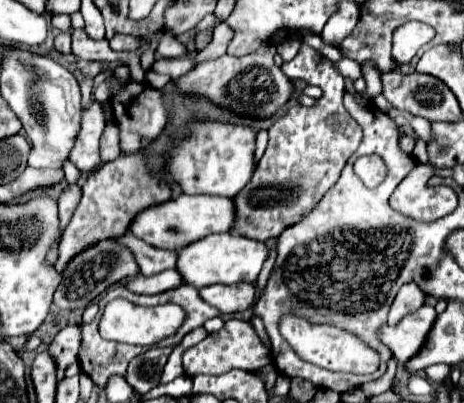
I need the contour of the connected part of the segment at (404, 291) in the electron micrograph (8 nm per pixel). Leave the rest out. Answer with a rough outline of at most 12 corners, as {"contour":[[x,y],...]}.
{"contour":[[416,283],[400,287],[390,305],[388,323],[424,305],[426,295]]}

